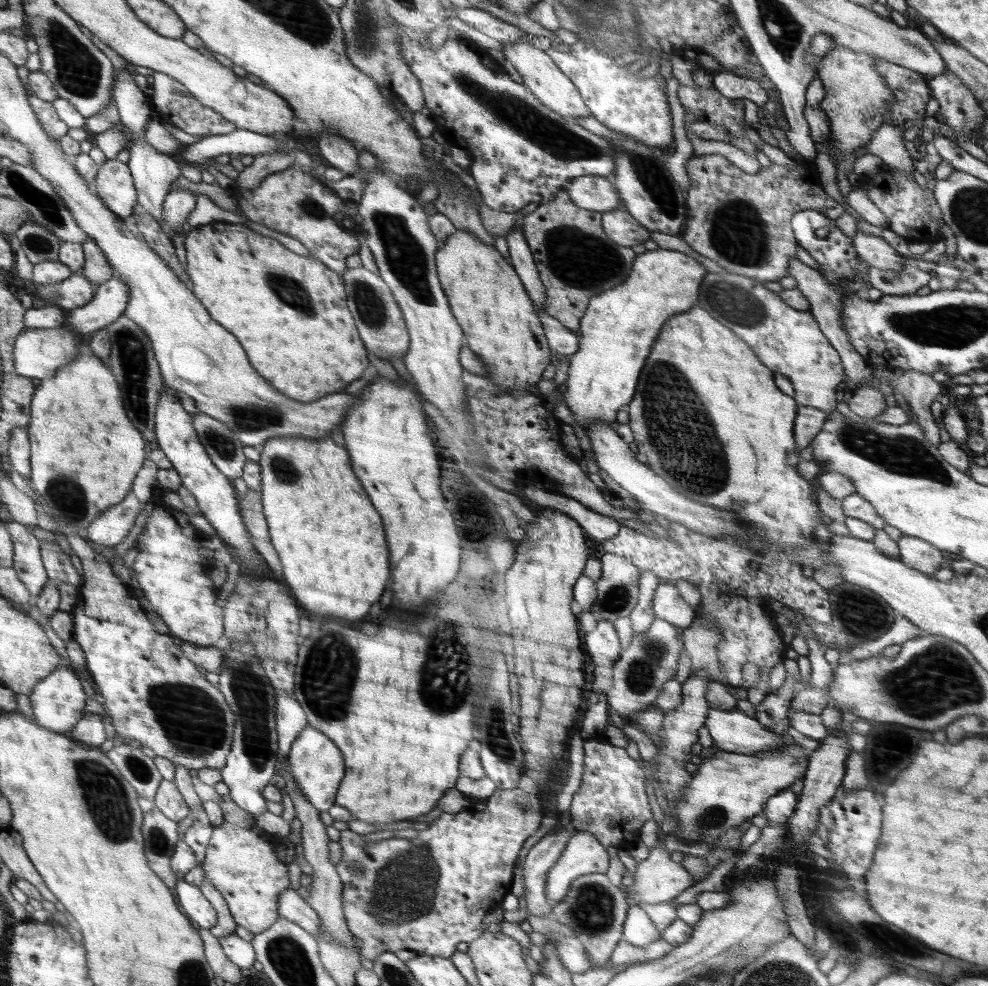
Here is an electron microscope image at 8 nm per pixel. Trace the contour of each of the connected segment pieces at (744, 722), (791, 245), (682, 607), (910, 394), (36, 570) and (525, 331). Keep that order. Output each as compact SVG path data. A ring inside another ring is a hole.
M710 708L706 719L713 744L722 751L757 754L785 744L785 736L768 730L755 717L736 709Z
M702 155L699 157L691 157L685 163L686 172L689 176L690 188L686 192L686 197L689 199L689 213L685 222L684 228L678 234L688 244L691 246L692 250L714 260L716 264L719 264L724 268L728 273L739 274L740 276L747 276L748 278L755 278L757 281L766 282L766 281L779 281L783 275L788 274L789 260L790 257L795 257L796 249L800 247L797 244L795 239L795 234L793 233L793 228L791 225L792 217L802 210L815 210L824 214L828 218L831 218L833 221L836 220L842 213L845 212L844 207L840 205L836 200L832 199L827 193L825 193L820 182L814 176L815 169L812 167L815 166L814 159L801 160L796 158L799 161L800 167L793 167L788 169L777 163L773 163L769 167L761 167L761 169L756 174L748 174L744 172L740 166L734 165L730 162L725 156L720 155Z
M661 582L656 587L652 600L652 612L656 617L682 628L689 627L696 615L696 609L680 597L673 582Z
M870 366L873 374L881 374L887 377L894 390L898 390L904 397L911 412L917 416L918 422L925 431L926 438L936 448L941 443L940 430L936 425L936 418L932 416L930 406L934 399L941 395L941 384L932 379L932 374L918 372L910 369L904 371L901 376L896 376L893 370L884 366Z
M7 523L15 542L15 569L19 578L37 599L51 580L43 559L43 541L38 540L25 524Z
M457 230L448 237L436 254L437 272L440 274L441 287L445 289L453 315L458 318L465 332L466 347L476 354L488 370L484 376L497 382L498 386L510 391L533 391L542 379L542 372L550 364L550 350L544 338L542 324L534 312L534 306L522 286L519 274L512 268L492 244L484 244L472 232Z

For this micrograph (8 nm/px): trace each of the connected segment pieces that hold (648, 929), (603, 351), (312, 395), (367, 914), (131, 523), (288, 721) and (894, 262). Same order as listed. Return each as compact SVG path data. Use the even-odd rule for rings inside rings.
M634 905L625 922L625 938L626 942L630 942L632 946L644 948L644 946L662 939L662 936L646 911L642 907Z
M646 250L637 254L632 272L620 286L604 291L590 299L588 310L581 320L580 346L570 358L570 368L565 384L563 399L574 414L574 420L586 429L594 422L616 423L616 412L630 404L636 396L641 371L648 362L653 345L660 335L662 326L676 314L681 314L696 306L701 284L706 276L706 268L696 259L676 250Z
M212 221L210 224L194 227L187 234L186 249L188 271L193 280L191 285L193 291L197 293L202 304L209 308L214 320L220 322L220 324L226 324L226 328L230 328L242 340L242 344L246 344L246 350L250 352L250 364L254 364L254 368L258 368L258 372L262 372L262 376L266 376L266 380L270 380L270 384L274 384L274 388L282 388L282 392L286 392L286 396L294 396L294 400L314 402L318 398L324 398L326 394L332 394L332 392L338 392L338 390L346 388L350 382L358 380L364 374L364 370L368 368L368 358L366 358L366 350L364 350L362 340L358 338L358 330L354 326L353 316L350 316L347 302L344 302L344 298L347 296L343 274L339 275L334 272L321 260L316 257L312 258L312 255L294 254L292 250L288 250L276 239L257 234L244 223Z
M528 787L498 789L482 812L467 809L458 813L442 813L427 830L412 840L386 840L386 844L366 842L365 836L352 830L340 832L342 858L337 873L344 886L344 911L350 932L360 939L360 953L375 960L383 953L399 950L420 955L452 957L460 942L467 944L482 935L482 918L496 908L510 893L514 864L526 838L540 828L542 806L535 791Z
M130 492L126 500L110 507L92 523L86 537L93 540L98 552L104 547L118 546L130 536L130 530L136 526L140 512L142 500L135 492Z
M278 691L277 694L277 729L280 736L280 753L277 768L281 760L289 756L294 741L308 726L308 717L294 694Z
M857 230L852 241L857 256L865 260L870 267L898 272L905 263L906 257L896 252L890 243L879 236Z

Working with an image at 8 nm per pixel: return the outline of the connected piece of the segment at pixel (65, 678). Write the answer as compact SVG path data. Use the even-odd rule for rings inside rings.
M64 664L48 679L41 680L36 690L30 695L31 706L37 721L46 728L54 728L56 732L69 733L88 715L86 711L88 694L84 690L84 682L78 678L72 669L72 667Z

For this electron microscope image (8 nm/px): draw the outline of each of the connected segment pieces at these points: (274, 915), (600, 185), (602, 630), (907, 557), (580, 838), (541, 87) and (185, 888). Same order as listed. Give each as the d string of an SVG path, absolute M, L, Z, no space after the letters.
M224 822L214 830L208 848L206 873L231 906L236 922L258 934L270 928L280 916L278 900L290 889L288 870L276 854L276 838L254 825L250 830Z
M588 175L571 179L570 187L565 191L574 204L586 210L597 210L604 214L622 208L617 189L603 176Z
M598 621L587 632L586 650L595 666L612 666L621 653L620 641L616 629L610 621Z
M902 535L897 542L900 560L910 568L931 575L940 569L944 552L933 544L915 536Z
M578 831L566 844L557 864L550 869L545 896L557 903L562 902L574 880L593 873L605 874L608 868L607 848L592 833Z
M519 42L519 43L502 43L503 54L518 70L518 74L522 76L525 85L534 93L534 96L541 100L542 104L545 104L550 110L557 112L562 115L565 119L574 119L583 116L591 116L592 112L588 105L581 97L581 93L578 92L577 85L570 80L569 76L557 67L557 63L552 59L552 57L547 53L530 46L530 43Z
M180 881L176 888L181 908L197 927L211 929L219 923L219 912L200 887Z

